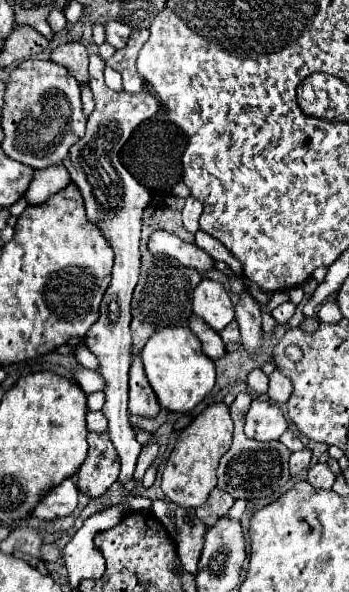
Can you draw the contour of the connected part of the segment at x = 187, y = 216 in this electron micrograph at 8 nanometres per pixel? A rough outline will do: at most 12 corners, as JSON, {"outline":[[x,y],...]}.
{"outline":[[187,197],[183,225],[189,233],[199,231],[201,203]]}

